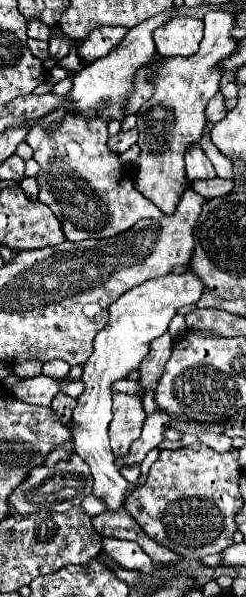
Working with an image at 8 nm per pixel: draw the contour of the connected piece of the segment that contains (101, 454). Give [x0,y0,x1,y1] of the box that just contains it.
[70,270,202,512]

